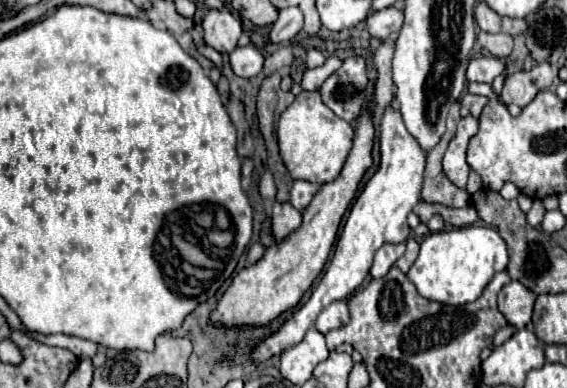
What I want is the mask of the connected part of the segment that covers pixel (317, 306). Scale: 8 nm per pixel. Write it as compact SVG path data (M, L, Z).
M395 105L387 107L381 125L379 125L379 167L373 173L373 177L365 183L361 195L357 197L355 205L349 211L349 217L343 225L343 231L335 245L335 255L327 267L327 271L321 277L321 283L313 289L309 301L293 313L293 317L271 337L267 337L257 349L253 351L253 361L265 361L275 353L281 353L283 349L297 345L309 327L313 327L319 313L331 305L333 301L347 299L349 293L357 291L373 263L375 251L383 243L401 243L409 237L409 225L407 215L413 211L413 205L421 199L421 183L423 183L423 171L425 171L425 159L427 153L419 147L417 139L405 129L403 117Z

